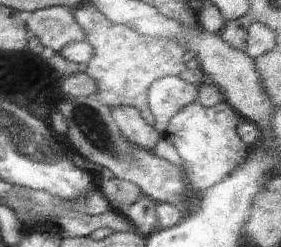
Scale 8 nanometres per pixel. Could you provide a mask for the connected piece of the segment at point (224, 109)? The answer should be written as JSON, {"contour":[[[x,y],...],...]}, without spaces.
{"contour":[[[224,100],[209,107],[194,101],[170,120],[166,136],[172,140],[174,150],[178,150],[178,158],[182,158],[182,166],[186,166],[186,174],[194,190],[206,190],[208,186],[214,186],[214,182],[220,182],[244,162],[248,148],[237,133],[242,120],[242,116]]]}

